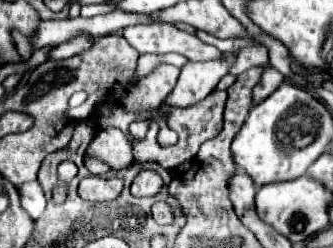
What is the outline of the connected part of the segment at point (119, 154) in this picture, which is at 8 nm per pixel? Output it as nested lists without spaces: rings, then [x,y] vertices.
[[[112,126],[96,132],[90,146],[86,148],[86,156],[102,160],[114,170],[125,168],[133,162],[132,146],[128,138]]]

